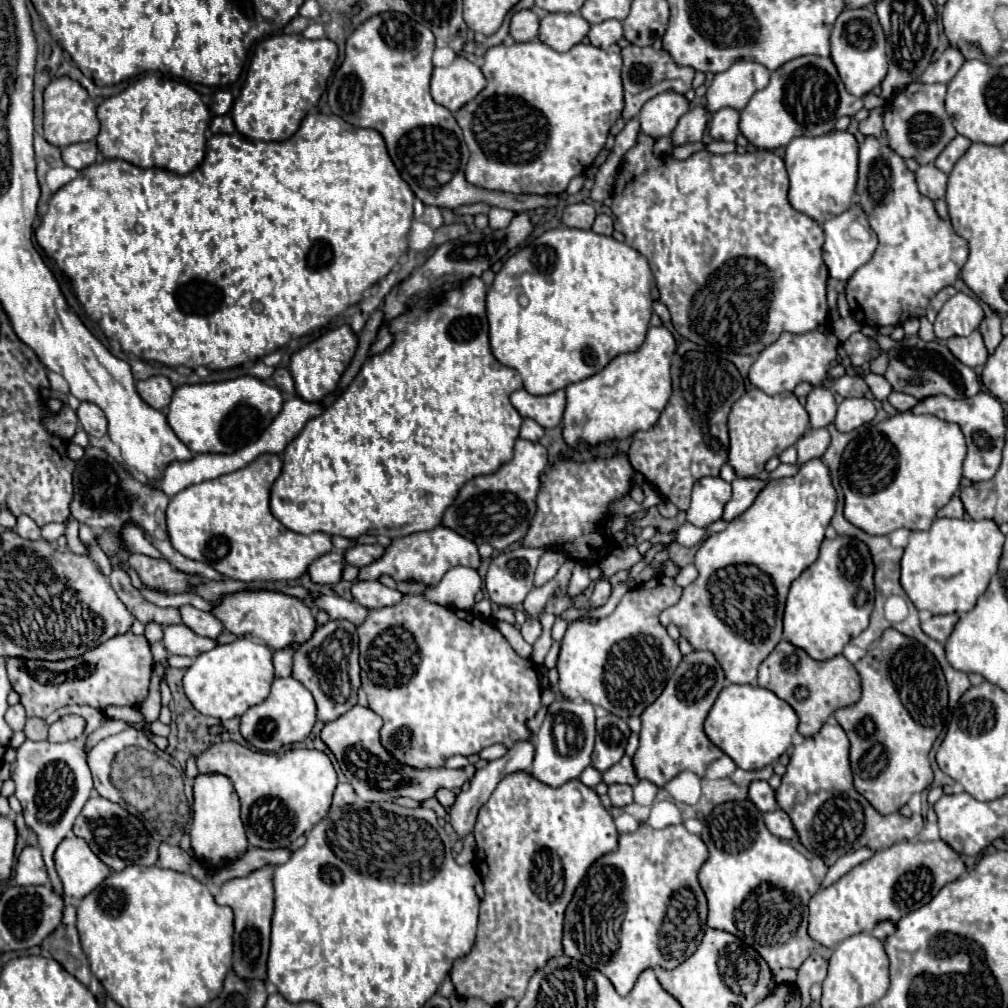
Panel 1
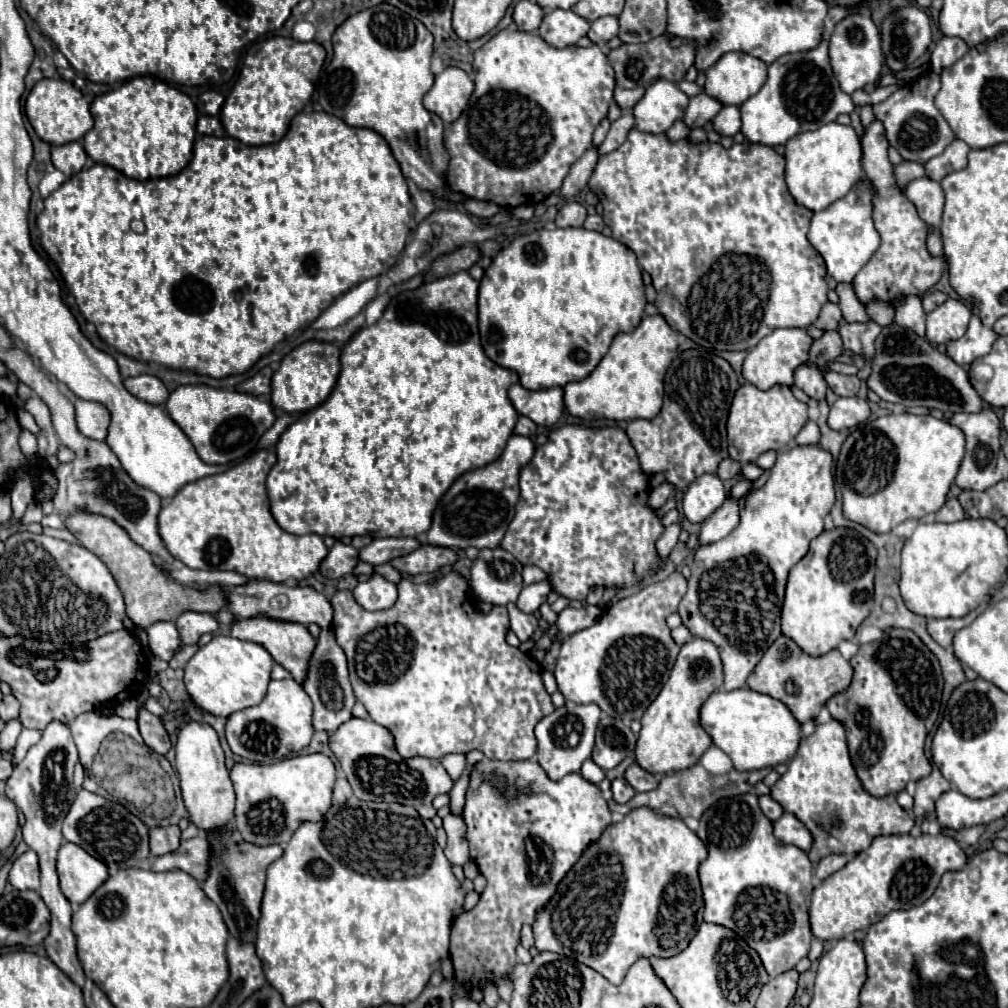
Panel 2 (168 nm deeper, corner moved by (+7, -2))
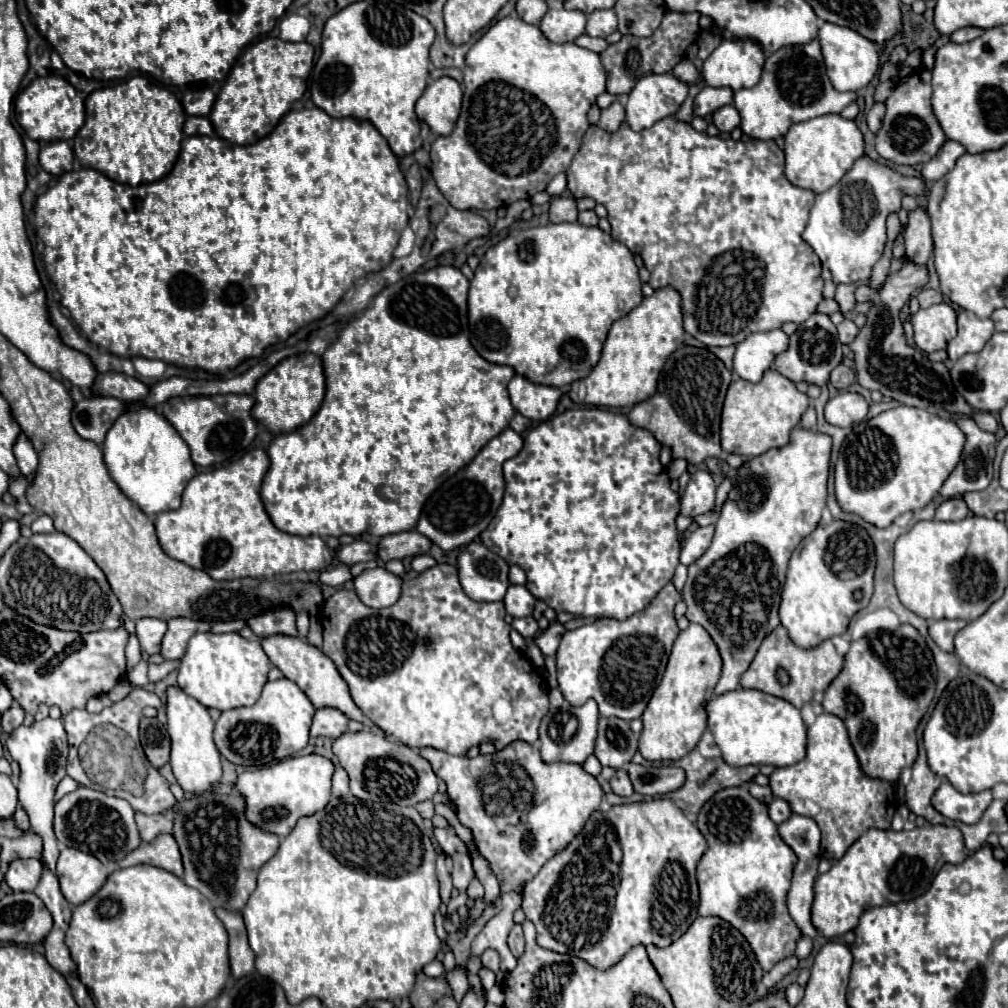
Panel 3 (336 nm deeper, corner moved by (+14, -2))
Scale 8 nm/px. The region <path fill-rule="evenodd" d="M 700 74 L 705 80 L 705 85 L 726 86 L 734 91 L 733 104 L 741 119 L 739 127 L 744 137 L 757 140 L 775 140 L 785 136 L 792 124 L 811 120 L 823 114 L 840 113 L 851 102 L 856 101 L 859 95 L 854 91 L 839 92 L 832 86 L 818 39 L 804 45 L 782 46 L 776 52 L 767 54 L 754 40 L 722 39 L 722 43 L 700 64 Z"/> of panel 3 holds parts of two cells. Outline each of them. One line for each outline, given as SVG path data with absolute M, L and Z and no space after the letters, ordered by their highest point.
M722 39L722 43L718 45L705 61L700 64L700 74L705 80L705 85L713 87L726 86L733 91L741 90L741 88L751 88L758 84L763 71L763 64L765 63L767 55L763 51L762 46L750 39Z
M818 39L804 45L782 46L766 55L758 84L734 91L733 104L740 113L739 127L746 138L775 140L783 137L792 124L823 114L840 113L859 95L854 91L839 92L832 86Z

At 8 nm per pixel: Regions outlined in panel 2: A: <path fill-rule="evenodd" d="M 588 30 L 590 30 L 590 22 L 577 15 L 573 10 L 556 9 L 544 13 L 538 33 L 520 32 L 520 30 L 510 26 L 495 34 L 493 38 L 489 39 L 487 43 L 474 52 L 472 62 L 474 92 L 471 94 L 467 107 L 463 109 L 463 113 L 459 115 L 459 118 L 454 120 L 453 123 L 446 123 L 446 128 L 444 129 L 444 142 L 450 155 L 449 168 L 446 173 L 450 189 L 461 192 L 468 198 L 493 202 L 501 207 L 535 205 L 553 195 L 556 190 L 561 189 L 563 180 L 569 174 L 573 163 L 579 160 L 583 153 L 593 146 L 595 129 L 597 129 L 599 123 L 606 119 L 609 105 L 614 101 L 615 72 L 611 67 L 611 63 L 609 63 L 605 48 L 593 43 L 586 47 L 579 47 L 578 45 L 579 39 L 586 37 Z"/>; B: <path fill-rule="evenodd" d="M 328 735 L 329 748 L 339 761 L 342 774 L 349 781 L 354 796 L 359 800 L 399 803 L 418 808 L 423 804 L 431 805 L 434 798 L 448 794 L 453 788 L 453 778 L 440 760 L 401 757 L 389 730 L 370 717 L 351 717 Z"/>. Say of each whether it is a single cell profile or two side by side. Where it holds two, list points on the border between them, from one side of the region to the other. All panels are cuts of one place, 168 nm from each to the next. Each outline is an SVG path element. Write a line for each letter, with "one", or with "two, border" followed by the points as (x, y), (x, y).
A: two, border (537, 34), (553, 47), (560, 48), (567, 45), (577, 45)
B: one

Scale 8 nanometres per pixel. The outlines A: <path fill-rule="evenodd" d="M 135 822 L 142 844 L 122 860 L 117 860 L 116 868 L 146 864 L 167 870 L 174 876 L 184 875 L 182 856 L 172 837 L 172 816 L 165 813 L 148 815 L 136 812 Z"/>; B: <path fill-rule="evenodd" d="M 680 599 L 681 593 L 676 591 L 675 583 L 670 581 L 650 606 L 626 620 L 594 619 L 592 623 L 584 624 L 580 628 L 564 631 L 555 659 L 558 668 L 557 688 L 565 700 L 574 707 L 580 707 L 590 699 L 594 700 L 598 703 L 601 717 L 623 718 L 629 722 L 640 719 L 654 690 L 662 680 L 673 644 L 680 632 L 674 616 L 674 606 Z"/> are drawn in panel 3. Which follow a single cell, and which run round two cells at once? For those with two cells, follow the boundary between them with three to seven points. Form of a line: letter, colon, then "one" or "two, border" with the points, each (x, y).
A: two, border (171, 833), (161, 833), (150, 841), (142, 841)
B: one

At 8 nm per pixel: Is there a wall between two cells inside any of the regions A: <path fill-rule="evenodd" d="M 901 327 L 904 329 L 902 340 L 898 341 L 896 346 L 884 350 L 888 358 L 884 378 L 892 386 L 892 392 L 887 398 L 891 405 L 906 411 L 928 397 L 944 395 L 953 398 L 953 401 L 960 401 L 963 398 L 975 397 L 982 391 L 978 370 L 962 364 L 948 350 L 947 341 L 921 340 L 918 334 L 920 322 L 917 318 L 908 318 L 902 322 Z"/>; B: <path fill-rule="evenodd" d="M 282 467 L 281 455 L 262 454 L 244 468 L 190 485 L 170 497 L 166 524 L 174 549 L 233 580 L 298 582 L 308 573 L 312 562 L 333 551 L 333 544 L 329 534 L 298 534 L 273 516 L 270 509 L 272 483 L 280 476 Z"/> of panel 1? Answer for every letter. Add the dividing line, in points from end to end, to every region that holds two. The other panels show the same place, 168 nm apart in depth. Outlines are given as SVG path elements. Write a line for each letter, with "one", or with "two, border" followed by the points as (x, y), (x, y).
A: two, border (892, 391), (909, 393), (918, 400)
B: one

